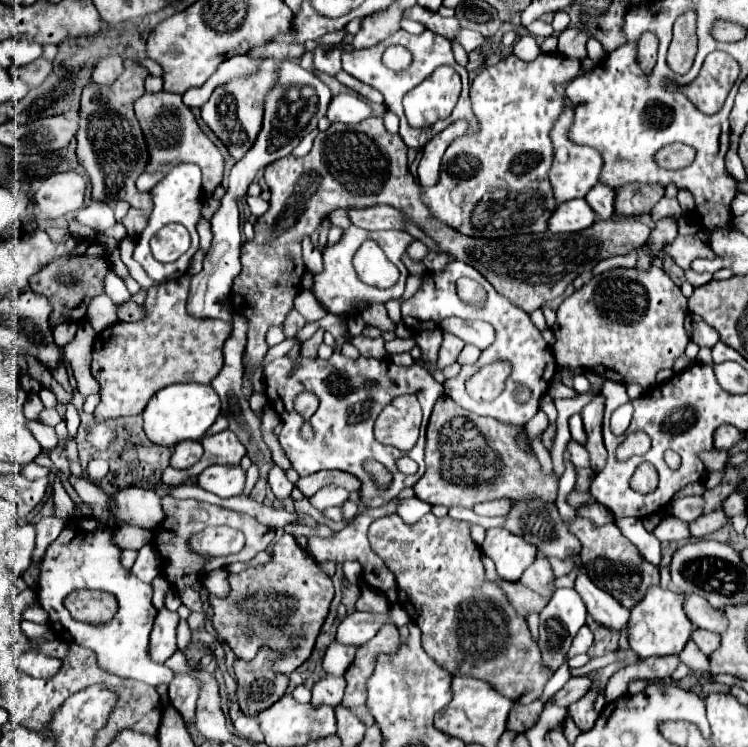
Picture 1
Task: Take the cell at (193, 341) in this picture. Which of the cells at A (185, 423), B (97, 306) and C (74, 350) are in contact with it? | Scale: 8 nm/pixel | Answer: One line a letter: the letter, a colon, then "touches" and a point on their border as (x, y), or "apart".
A: touches (169, 385)
B: touches (107, 326)
C: touches (91, 364)

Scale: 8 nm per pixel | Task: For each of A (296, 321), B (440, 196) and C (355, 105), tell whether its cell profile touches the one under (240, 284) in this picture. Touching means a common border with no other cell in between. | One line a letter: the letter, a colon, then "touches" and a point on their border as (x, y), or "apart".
A: touches (286, 315)
B: touches (424, 204)
C: touches (350, 123)

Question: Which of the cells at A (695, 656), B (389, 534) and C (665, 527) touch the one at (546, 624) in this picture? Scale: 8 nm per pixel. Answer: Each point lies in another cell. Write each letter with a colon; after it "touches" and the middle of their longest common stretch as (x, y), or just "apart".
A: apart
B: touches (542, 659)
C: apart

